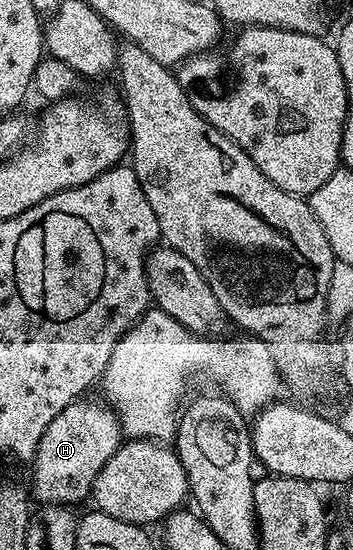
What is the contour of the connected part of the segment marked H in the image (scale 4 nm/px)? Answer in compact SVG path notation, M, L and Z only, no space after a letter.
M80 398L65 406L53 422L49 422L49 430L41 434L41 442L35 451L35 459L30 461L31 488L35 491L34 499L40 505L65 504L79 506L91 494L93 482L97 482L97 474L101 474L101 466L113 458L113 454L124 443L123 428L119 424L119 416L115 409L106 403L98 404L95 400Z

